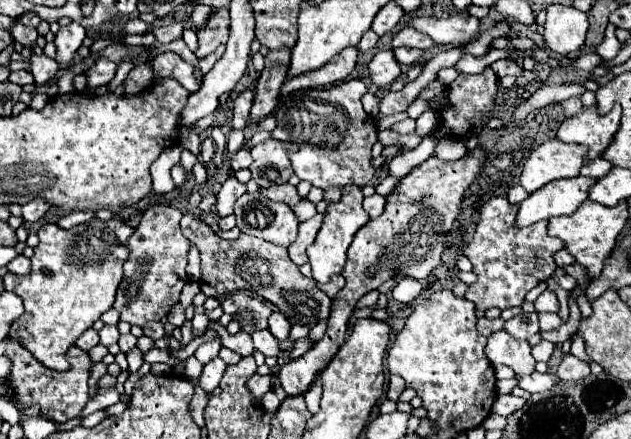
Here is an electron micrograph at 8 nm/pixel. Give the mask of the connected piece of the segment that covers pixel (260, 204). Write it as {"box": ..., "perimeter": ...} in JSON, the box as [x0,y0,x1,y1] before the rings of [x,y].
{"box":[234,192,298,248],"perimeter":[[[256,192],[242,194],[236,200],[234,214],[240,232],[268,240],[276,246],[288,248],[298,234],[298,220],[290,206],[264,196],[256,200]]]}

